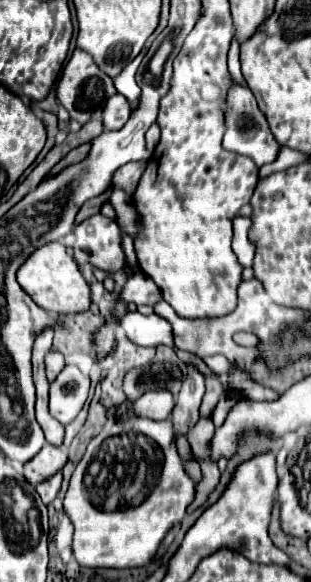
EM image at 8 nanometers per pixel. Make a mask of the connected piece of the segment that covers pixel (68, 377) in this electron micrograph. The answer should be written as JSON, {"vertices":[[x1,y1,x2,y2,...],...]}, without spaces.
{"vertices":[[65,366,55,382,51,382,49,410,61,424,69,424,81,412,87,394,89,376,85,376,77,366]]}

